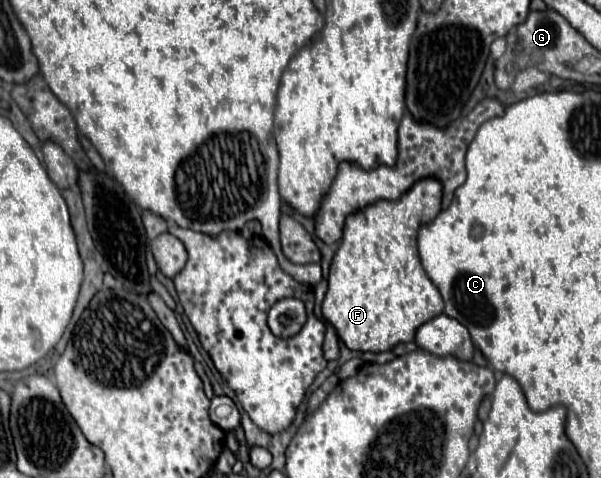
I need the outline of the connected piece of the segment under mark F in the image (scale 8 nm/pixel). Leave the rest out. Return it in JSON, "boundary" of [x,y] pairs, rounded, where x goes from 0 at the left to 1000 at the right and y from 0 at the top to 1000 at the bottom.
{"boundary":[[[724,372],[697,377],[681,402],[664,418],[644,423],[631,418],[584,452],[577,452],[567,515],[551,548],[547,603],[534,636],[537,665],[561,690],[561,703],[574,715],[581,732],[594,736],[644,736],[661,720],[687,715],[697,682],[737,653],[737,623],[724,594],[707,573],[697,527],[694,527],[694,485],[697,473],[720,464],[734,439],[734,385]]]}

